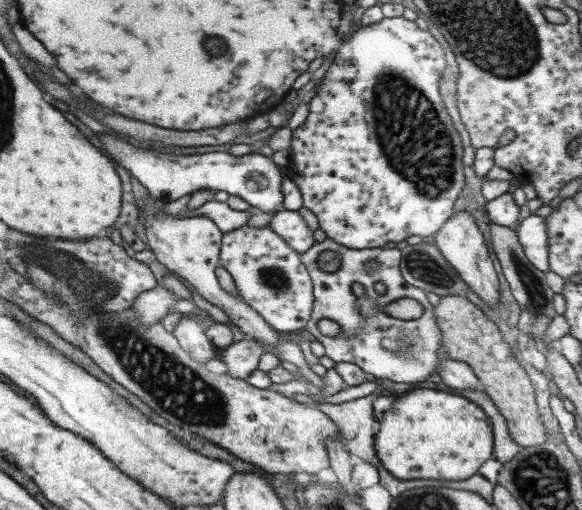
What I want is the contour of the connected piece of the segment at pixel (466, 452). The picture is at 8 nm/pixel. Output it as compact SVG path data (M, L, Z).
M418 389L396 398L380 420L374 442L378 459L394 477L462 481L494 457L489 415L472 401L432 389Z

